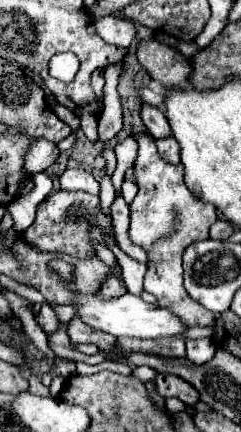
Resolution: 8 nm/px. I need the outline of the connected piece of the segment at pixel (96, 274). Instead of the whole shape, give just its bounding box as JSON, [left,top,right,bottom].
[66,254,110,294]

